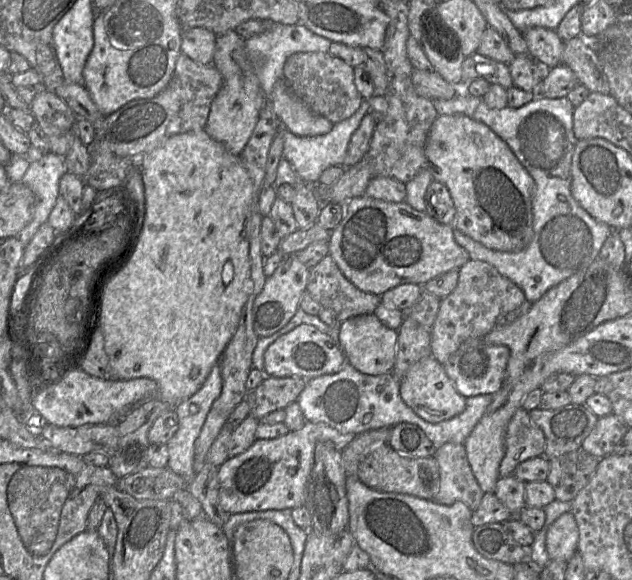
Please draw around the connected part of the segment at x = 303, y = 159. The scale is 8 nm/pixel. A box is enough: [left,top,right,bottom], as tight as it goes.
[279,100,369,185]

